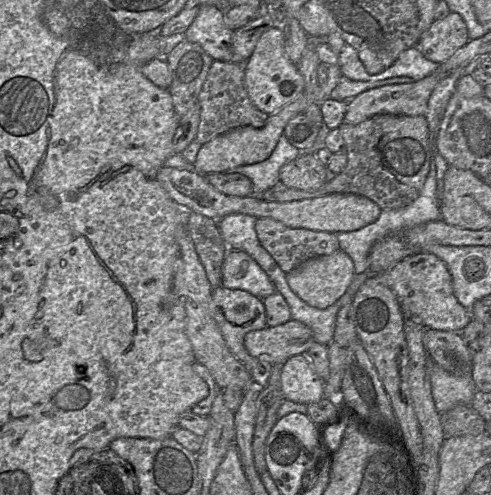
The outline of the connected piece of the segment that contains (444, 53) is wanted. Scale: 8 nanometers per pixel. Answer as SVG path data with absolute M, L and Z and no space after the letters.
M450 12L444 19L434 20L413 47L417 47L426 59L440 64L468 41L465 21L458 13Z

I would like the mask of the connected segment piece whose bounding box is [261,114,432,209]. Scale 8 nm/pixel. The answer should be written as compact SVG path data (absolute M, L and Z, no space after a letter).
M379 114L356 125L343 122L338 129L344 140L347 154L347 164L339 174L331 176L323 186L315 190L290 188L278 182L263 192L261 198L270 202L290 202L332 193L351 193L369 198L381 209L400 209L410 205L419 196L429 173L432 159L428 143L429 129L424 115Z

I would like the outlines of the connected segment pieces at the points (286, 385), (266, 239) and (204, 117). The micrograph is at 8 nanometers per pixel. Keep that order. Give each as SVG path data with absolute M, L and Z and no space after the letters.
M304 353L291 356L282 364L281 389L285 399L302 404L318 402L325 394L324 380Z
M269 217L258 218L255 223L255 231L260 244L273 257L284 273L288 273L305 260L329 255L340 249L338 239L334 233L291 228Z
M213 61L198 96L198 103L201 107L201 112L195 140L201 145L238 127L252 126L254 128L262 128L269 116L260 111L251 102L245 86L243 64L234 62Z

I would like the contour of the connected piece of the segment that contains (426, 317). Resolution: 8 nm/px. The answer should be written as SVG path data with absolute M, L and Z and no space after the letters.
M422 251L408 256L379 276L396 295L405 318L425 328L461 332L472 319L470 310L462 306L454 295L452 277L446 264L432 253Z

